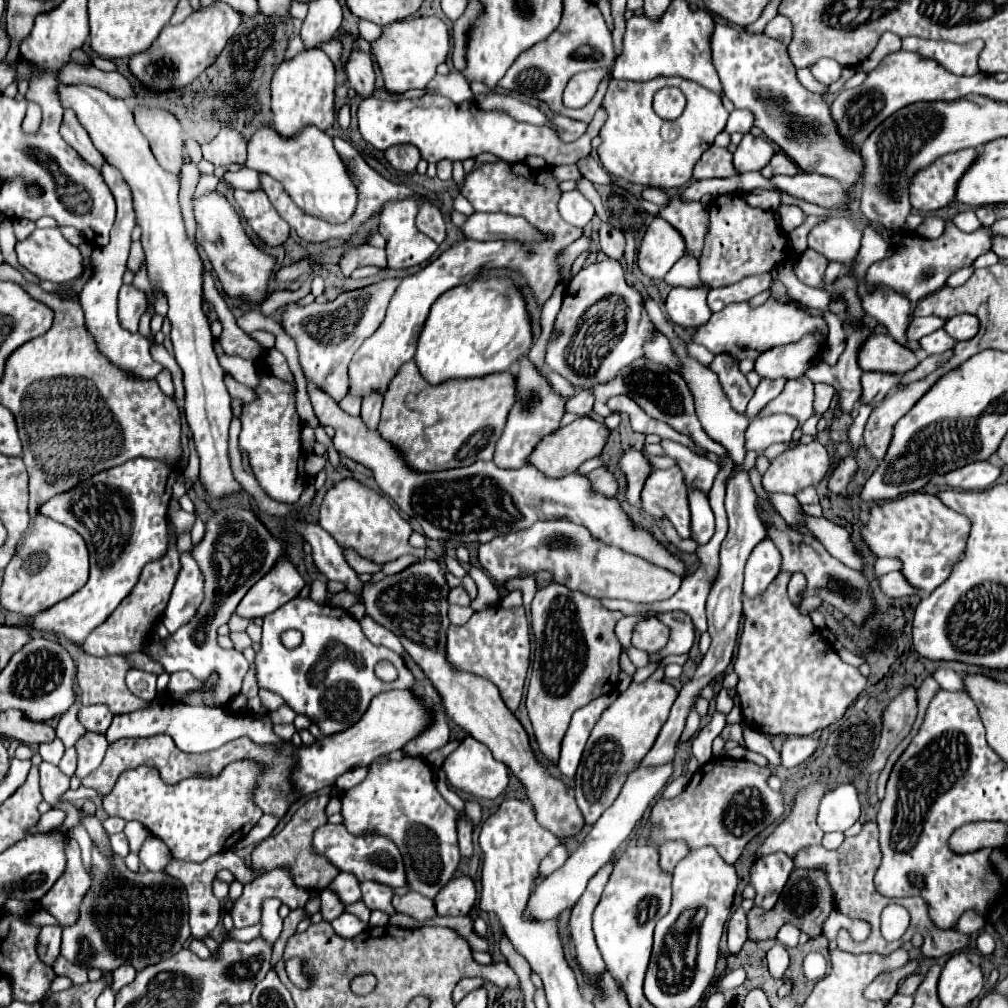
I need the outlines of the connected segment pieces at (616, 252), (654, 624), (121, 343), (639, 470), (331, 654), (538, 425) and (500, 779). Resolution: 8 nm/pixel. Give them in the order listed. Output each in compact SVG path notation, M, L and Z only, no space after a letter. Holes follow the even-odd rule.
M601 223L599 246L609 258L621 258L624 255L625 243L625 237L620 231L613 229L607 223Z
M657 619L651 621L641 621L635 629L633 629L633 647L647 651L649 654L659 653L670 638L670 629L667 625L663 625Z
M103 163L101 173L103 173L103 179L109 185L109 189L117 201L117 221L111 229L109 245L97 247L91 253L91 261L89 261L91 277L87 279L87 283L83 285L83 291L79 293L79 303L81 303L83 313L85 313L87 331L93 335L97 349L109 359L109 363L113 363L121 371L129 373L133 379L149 381L163 369L163 365L153 361L151 343L145 337L141 337L139 333L125 331L119 323L119 317L117 317L117 293L119 293L119 287L123 285L121 279L123 279L123 271L127 265L127 257L129 257L131 231L135 227L135 221L137 221L135 211L133 211L133 195L129 195L129 185L125 183L125 179L121 179L121 171L117 171L117 167L109 167L109 163Z
M631 449L631 451L625 451L623 457L619 459L619 469L627 479L627 489L625 489L627 503L639 505L639 495L641 495L647 475L651 473L651 465L647 463L647 459L641 451Z
M309 597L291 599L279 611L263 617L263 639L255 657L255 677L261 689L281 695L297 715L307 715L325 737L353 727L367 711L371 699L381 691L413 689L419 693L413 675L397 653L373 645L351 613L333 605L317 605ZM289 629L303 633L303 643L295 649L287 649L281 643L281 633ZM379 661L389 661L397 669L399 677L393 683L385 683L375 675Z
M525 357L519 359L519 369L517 369L517 403L513 405L505 431L501 435L501 439L497 441L497 455L495 455L495 463L499 467L505 469L517 469L527 465L527 457L533 453L533 447L537 447L537 443L553 433L561 421L561 417L565 415L565 399L561 399L559 395L555 395L547 383L547 379L533 367L533 363Z
M465 737L463 743L445 759L443 771L445 771L447 783L455 791L469 793L471 797L477 797L477 799L497 799L509 785L509 769L491 755L489 747L485 747L473 737Z

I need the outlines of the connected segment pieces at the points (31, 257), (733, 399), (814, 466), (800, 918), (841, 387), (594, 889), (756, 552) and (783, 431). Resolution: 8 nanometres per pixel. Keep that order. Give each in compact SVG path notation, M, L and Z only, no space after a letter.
M35 229L27 239L17 241L15 245L17 261L23 269L37 275L41 281L53 281L53 283L69 283L73 281L81 269L83 269L83 257L75 245L71 245L61 231L55 229Z
M717 355L709 369L715 371L715 375L719 377L719 383L731 403L731 407L737 411L737 413L745 413L745 407L749 403L749 399L753 397L753 389L749 387L745 375L739 373L739 367L737 367L737 359L729 357L729 355Z
M819 443L797 445L787 449L771 461L771 467L763 475L763 487L771 493L799 493L805 487L821 483L829 471L829 453Z
M795 869L785 885L785 891L781 893L781 899L771 911L761 911L759 907L753 907L747 913L749 921L749 939L753 941L765 941L765 939L775 939L777 931L785 923L795 923L803 933L809 937L817 937L821 933L821 923L829 915L829 911L835 907L833 903L833 893L827 881L825 871L821 869Z
M843 325L847 335L847 347L843 351L843 355L839 357L837 365L829 367L827 363L819 363L815 367L811 367L805 375L815 383L815 381L825 381L829 385L835 387L837 395L839 395L839 407L843 413L851 413L853 407L859 403L861 399L861 367L857 365L857 349L859 345L865 341L865 337L869 335L869 327L851 327L851 325Z
M607 863L603 869L597 871L597 875L589 881L583 897L577 901L577 907L573 907L573 911L571 911L571 921L569 921L571 937L573 937L573 943L575 943L575 959L577 959L577 963L579 963L579 969L581 969L581 973L583 973L583 981L585 981L585 993L587 993L589 997L593 997L593 999L601 999L601 995L603 995L601 985L599 985L599 977L601 977L607 969L605 969L605 963L603 963L601 953L599 953L599 949L597 949L591 921L593 921L593 911L595 911L595 907L597 907L597 903L599 903L601 893L603 893L603 887L605 887L605 883L607 883L607 879L609 879L609 875L611 875L611 869L613 869L613 865Z
M763 539L751 553L745 565L743 595L757 597L763 595L769 583L779 575L781 553L771 539Z
M771 415L771 417L755 419L747 427L745 449L761 453L769 445L789 443L797 427L799 427L799 421L791 415Z

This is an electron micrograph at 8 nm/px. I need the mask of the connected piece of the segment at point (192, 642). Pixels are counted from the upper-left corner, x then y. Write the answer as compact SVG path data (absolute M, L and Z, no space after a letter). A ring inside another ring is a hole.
M223 501L215 509L213 517L207 523L201 545L193 551L193 557L205 575L205 601L199 607L197 615L189 621L189 625L163 639L161 645L151 643L149 651L149 655L159 661L167 673L185 669L201 681L201 687L187 697L187 705L223 707L233 695L241 691L241 681L249 671L249 661L243 657L243 653L225 651L217 645L217 627L229 621L231 613L235 611L247 589L251 589L283 553L283 541L275 539L249 509L237 507L227 501ZM213 673L217 673L219 679L215 685L209 685L209 677Z

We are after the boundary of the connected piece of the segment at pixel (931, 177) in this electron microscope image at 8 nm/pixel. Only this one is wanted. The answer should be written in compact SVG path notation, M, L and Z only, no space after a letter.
M961 149L939 157L931 167L919 171L909 189L913 209L929 213L949 205L955 199L957 181L975 159L977 149Z

